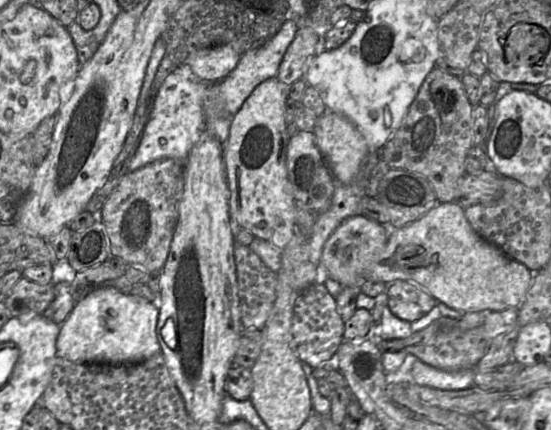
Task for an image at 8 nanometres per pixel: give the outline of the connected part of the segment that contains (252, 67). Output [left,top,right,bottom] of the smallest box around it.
[128,19,298,171]

